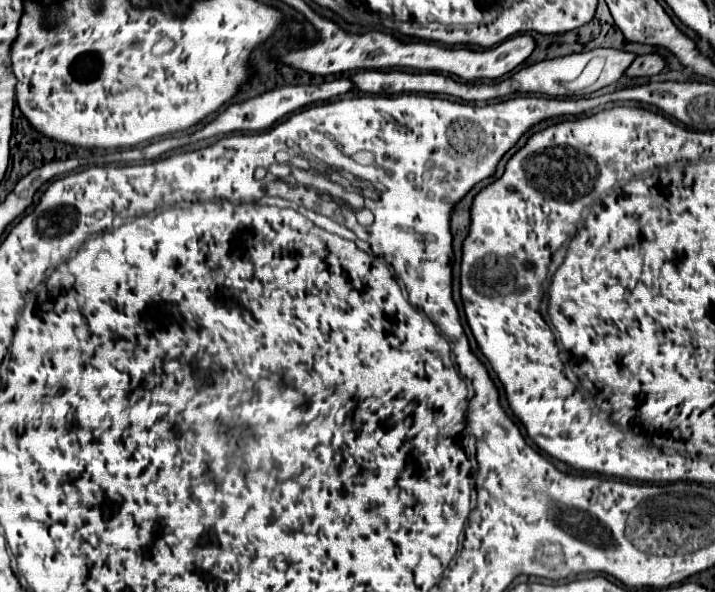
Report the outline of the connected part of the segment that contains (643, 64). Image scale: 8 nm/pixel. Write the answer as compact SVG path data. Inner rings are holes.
M657 53L641 55L641 57L637 57L637 59L629 65L627 75L629 75L629 77L651 77L651 75L661 73L665 67L667 67L667 61L665 61L661 55L657 55Z

